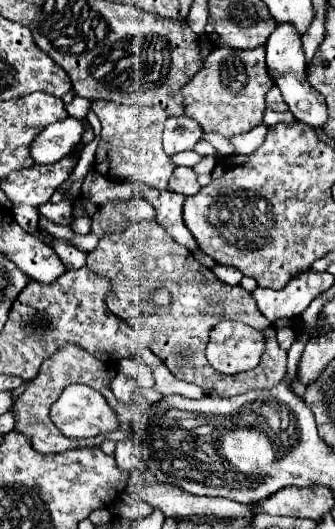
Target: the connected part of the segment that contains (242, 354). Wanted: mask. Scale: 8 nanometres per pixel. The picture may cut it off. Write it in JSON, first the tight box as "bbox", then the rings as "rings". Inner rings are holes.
{"bbox":[206,322,264,374],"rings":[[[220,322],[210,330],[206,348],[208,362],[222,374],[254,370],[264,352],[264,336],[240,322]]]}

